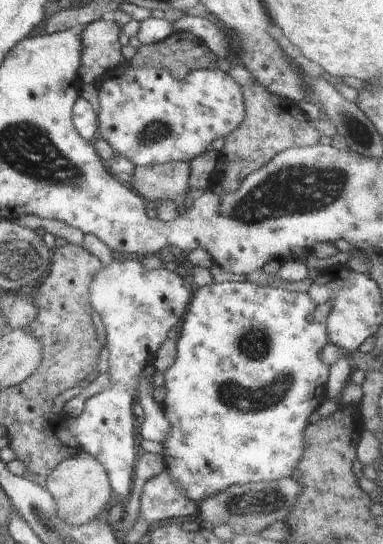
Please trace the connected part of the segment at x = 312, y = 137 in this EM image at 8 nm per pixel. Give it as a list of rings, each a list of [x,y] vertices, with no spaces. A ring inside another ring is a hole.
[[[260,83],[242,87],[245,104],[245,117],[240,126],[225,136],[225,143],[218,152],[215,172],[207,189],[223,195],[238,188],[240,182],[248,174],[258,170],[264,163],[275,157],[280,151],[290,147],[307,147],[316,145],[320,139],[320,132],[295,101],[279,97],[265,89]]]

